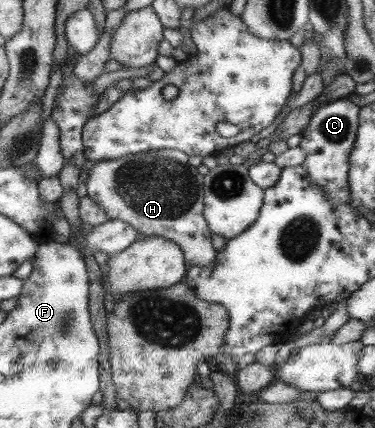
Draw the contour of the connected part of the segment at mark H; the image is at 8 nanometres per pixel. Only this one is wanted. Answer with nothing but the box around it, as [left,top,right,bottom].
[85,150,216,267]

